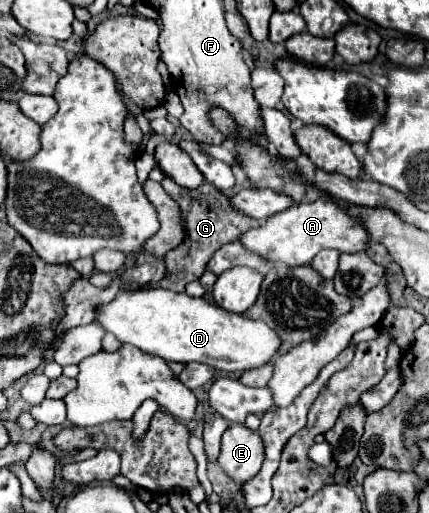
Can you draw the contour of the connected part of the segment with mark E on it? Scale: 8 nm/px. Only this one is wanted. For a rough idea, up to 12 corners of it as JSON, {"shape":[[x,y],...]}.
{"shape":[[231,424],[219,466],[247,484],[263,464],[259,432]]}

